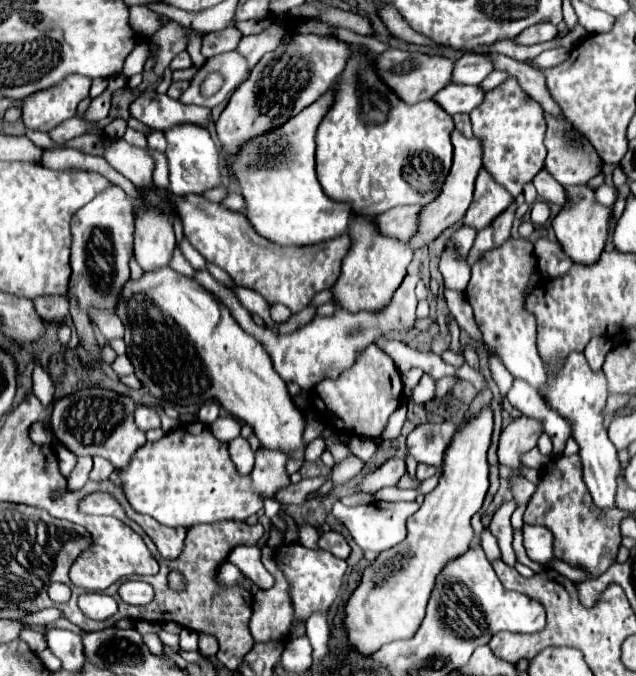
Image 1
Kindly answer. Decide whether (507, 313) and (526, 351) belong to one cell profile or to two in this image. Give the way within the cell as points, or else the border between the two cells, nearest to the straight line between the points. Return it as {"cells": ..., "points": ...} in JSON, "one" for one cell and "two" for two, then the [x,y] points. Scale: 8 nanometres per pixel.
{"cells":"one","points":[[524,331]]}

